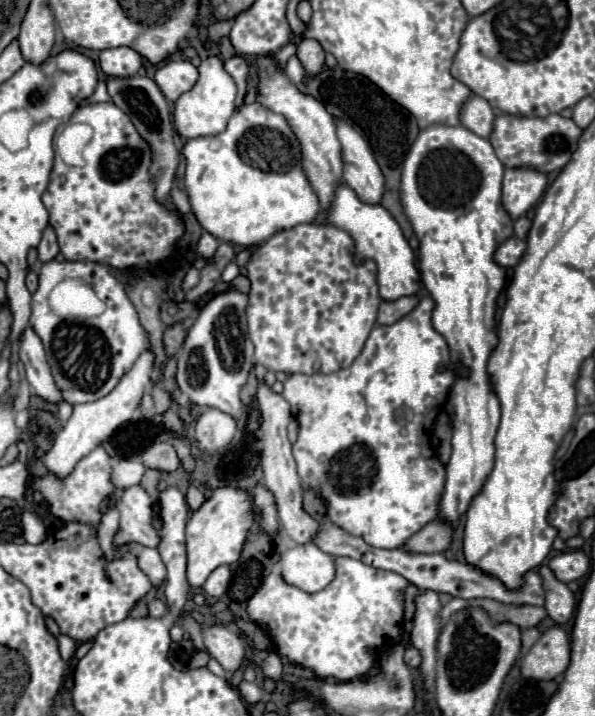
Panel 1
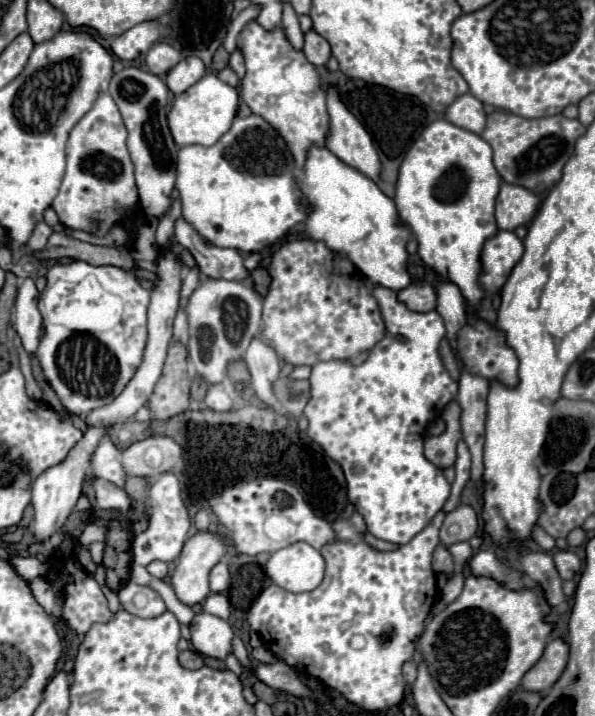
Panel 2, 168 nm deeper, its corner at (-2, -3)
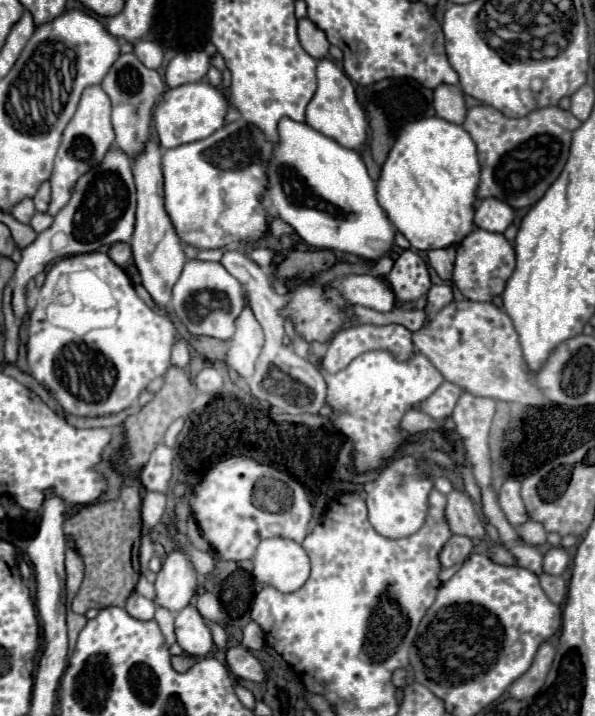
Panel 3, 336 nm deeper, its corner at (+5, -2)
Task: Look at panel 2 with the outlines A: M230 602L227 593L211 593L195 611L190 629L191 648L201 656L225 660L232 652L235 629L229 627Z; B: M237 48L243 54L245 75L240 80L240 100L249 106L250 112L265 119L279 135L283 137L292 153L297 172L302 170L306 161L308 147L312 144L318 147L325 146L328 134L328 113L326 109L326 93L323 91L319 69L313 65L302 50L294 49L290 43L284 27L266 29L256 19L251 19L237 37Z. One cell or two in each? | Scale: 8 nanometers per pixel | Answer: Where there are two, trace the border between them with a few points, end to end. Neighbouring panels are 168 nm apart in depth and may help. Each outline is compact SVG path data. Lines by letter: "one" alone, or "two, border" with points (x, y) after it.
A: two, border (199, 610), (214, 614), (228, 621)
B: one

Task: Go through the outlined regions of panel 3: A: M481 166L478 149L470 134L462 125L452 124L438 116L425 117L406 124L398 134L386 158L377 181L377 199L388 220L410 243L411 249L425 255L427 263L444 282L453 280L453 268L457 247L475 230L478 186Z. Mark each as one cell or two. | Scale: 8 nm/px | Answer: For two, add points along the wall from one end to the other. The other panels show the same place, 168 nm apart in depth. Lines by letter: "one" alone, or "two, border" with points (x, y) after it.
A: two, border (456, 247), (449, 245), (443, 248), (430, 249), (425, 255)

